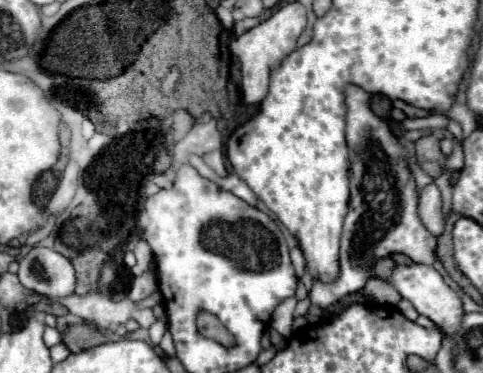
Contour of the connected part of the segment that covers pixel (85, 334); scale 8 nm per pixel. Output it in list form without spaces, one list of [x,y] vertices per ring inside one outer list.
[[[84,322],[84,324],[66,326],[66,330],[62,332],[62,342],[66,344],[66,348],[70,352],[84,352],[84,350],[90,350],[94,346],[106,344],[110,340],[96,326]]]

